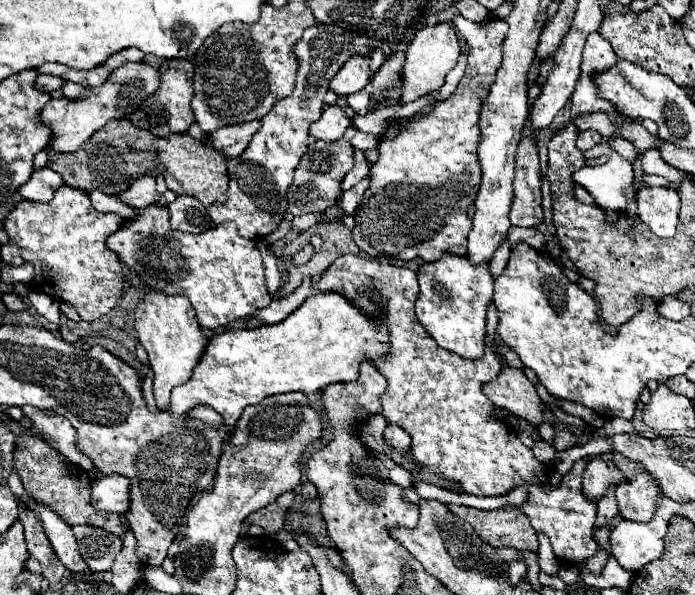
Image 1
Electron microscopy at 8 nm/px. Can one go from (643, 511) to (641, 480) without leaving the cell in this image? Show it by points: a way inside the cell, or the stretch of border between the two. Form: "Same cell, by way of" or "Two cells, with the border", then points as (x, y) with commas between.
Same cell, by way of (642, 497)

